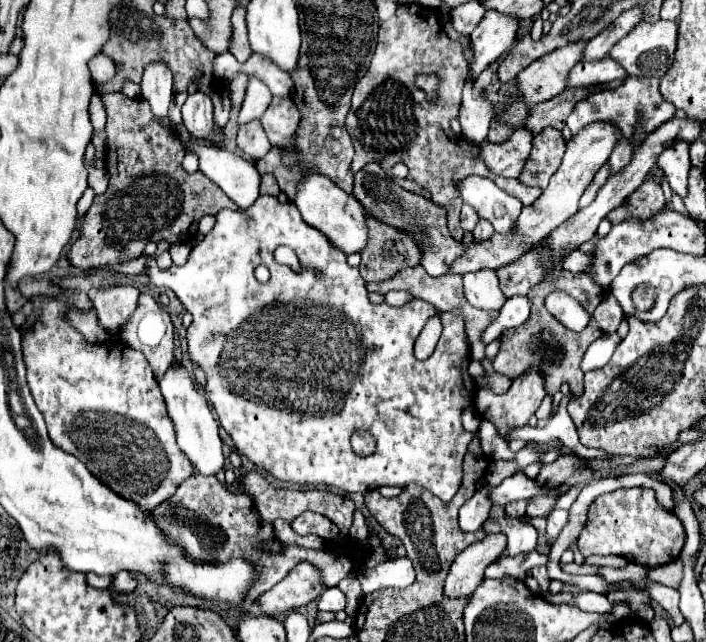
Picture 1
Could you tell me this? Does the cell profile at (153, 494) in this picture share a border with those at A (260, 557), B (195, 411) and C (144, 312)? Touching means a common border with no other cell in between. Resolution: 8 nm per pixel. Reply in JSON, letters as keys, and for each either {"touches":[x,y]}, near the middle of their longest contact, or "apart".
{"A":{"touches":[175,491]},"B":{"touches":[175,431]},"C":{"touches":[144,356]}}

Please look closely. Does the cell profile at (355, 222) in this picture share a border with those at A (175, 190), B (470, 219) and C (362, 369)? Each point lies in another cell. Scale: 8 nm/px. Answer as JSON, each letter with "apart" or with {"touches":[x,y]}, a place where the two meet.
{"A":"apart","B":"apart","C":{"touches":[318,230]}}

